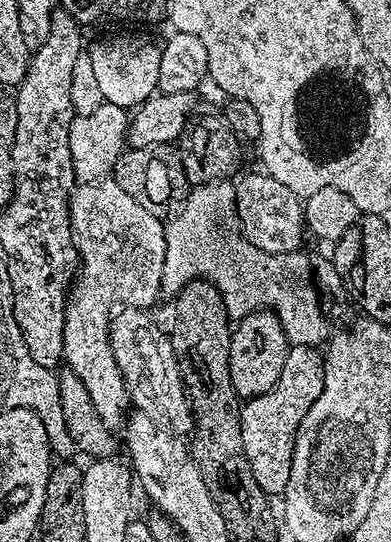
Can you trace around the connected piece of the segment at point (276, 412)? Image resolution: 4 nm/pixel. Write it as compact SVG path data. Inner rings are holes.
M291 345L287 351L285 367L281 367L281 379L265 395L246 398L239 411L241 423L241 447L245 447L245 459L249 459L249 471L257 479L257 487L268 498L278 498L289 483L289 471L293 471L293 449L301 419L317 403L317 397L325 387L324 354L313 345Z

